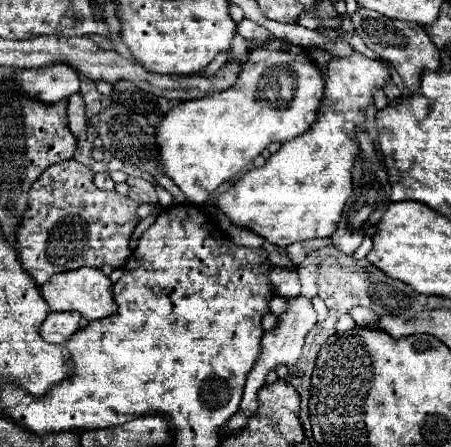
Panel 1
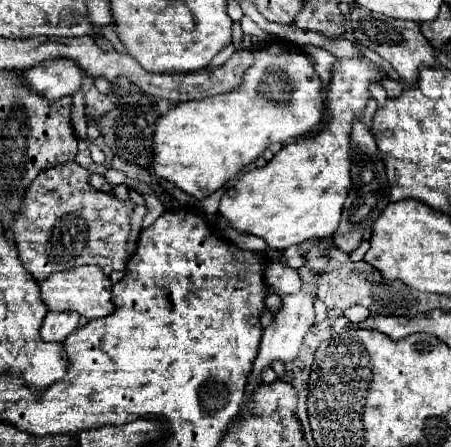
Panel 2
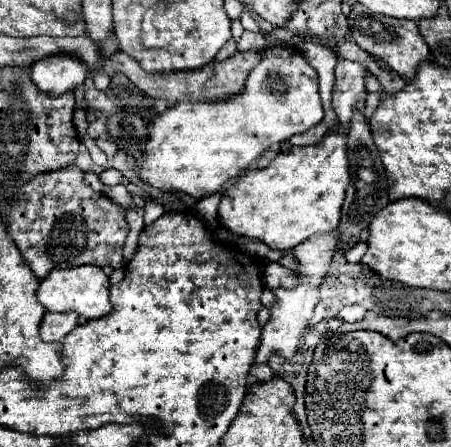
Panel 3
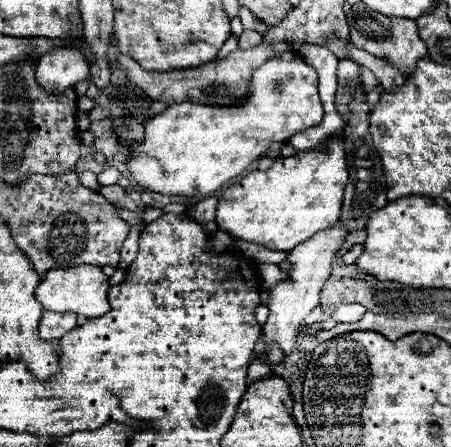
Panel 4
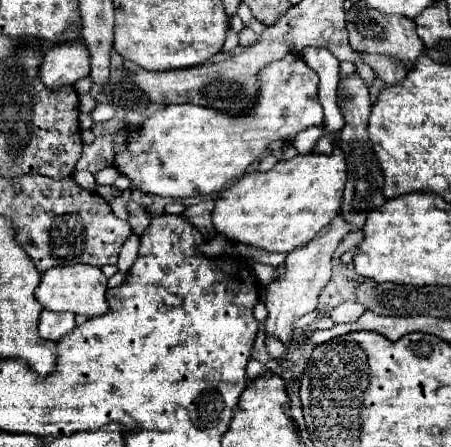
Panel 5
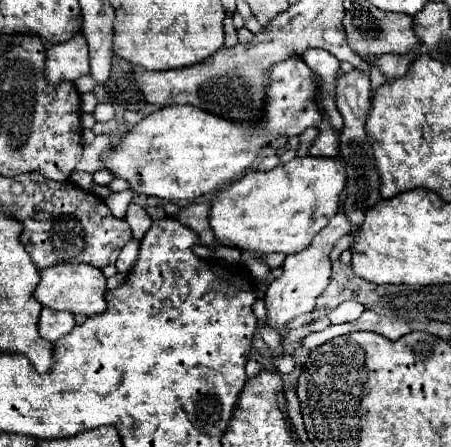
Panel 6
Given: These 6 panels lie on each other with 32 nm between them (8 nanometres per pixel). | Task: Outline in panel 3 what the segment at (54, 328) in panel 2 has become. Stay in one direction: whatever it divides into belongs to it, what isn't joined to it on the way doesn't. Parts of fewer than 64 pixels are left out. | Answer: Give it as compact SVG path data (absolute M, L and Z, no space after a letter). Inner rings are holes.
M46 312L42 326L40 326L40 336L44 342L60 342L66 334L70 334L78 326L78 314L76 312Z

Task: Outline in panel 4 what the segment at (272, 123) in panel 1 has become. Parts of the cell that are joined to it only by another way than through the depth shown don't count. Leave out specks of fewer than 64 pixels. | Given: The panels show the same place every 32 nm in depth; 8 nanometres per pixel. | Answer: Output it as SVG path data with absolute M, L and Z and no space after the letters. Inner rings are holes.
M284 52L272 60L266 60L250 80L250 96L242 98L240 104L232 106L210 106L210 104L172 104L164 112L156 114L144 122L146 136L144 142L134 148L132 162L128 170L132 172L136 184L150 188L160 194L206 198L218 192L228 180L242 174L254 160L258 160L272 142L288 142L294 134L304 132L310 126L322 122L324 110L318 96L318 76L312 66L304 62L298 52Z

